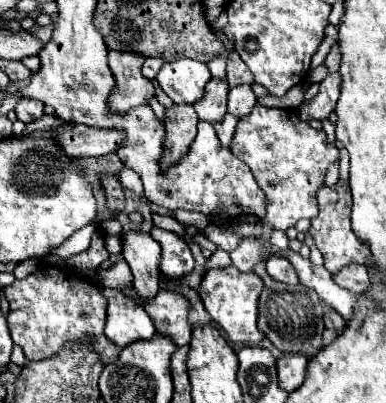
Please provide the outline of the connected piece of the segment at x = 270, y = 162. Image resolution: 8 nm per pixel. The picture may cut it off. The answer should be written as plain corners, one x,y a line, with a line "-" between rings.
257,104
257,106
251,110
251,114
243,116
243,118
239,120
235,138
233,138
233,142
231,142
231,152
251,168
251,172
253,172
253,176
255,176
259,188
265,192
265,210
267,210
267,214
265,214
263,222
269,224
269,226
273,226
273,228
277,228
277,230
283,230
283,232
285,232
287,228
293,228
293,226
297,224
297,220
301,220
301,218
309,218
309,220
311,220
311,218
317,216
317,212
319,212
319,208
317,208
317,190
323,186
323,178
325,178
327,168
329,168
331,164
335,164
335,162
339,162
339,156
341,156
339,148
337,148
335,144
331,144
331,142
323,136
323,130
315,130
315,128
311,128
307,122
303,122
303,120
299,118
297,110
287,110
287,108
265,108
265,106
261,106
261,104

